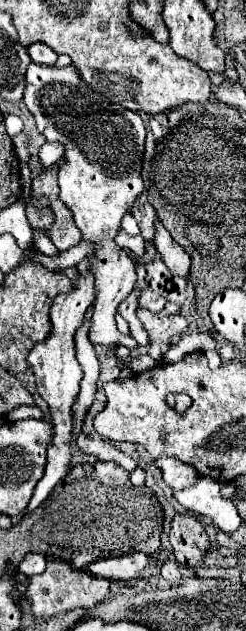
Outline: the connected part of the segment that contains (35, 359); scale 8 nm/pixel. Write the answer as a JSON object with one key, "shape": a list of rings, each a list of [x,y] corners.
{"shape":[[[87,270],[85,274],[79,272],[77,280],[73,282],[73,290],[69,294],[61,294],[53,300],[51,304],[51,332],[49,336],[35,344],[33,350],[27,356],[27,364],[35,376],[35,384],[37,384],[37,392],[39,396],[49,404],[51,410],[51,428],[53,428],[53,438],[47,446],[47,464],[45,464],[45,474],[43,478],[37,482],[35,492],[31,502],[27,504],[25,514],[31,514],[53,490],[53,486],[67,476],[69,468],[71,468],[71,458],[73,458],[73,404],[77,400],[79,394],[79,382],[83,378],[83,370],[77,362],[75,356],[75,332],[77,328],[83,324],[83,316],[89,308],[89,304],[93,302],[93,272]]]}

